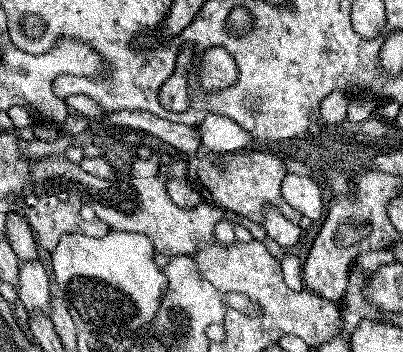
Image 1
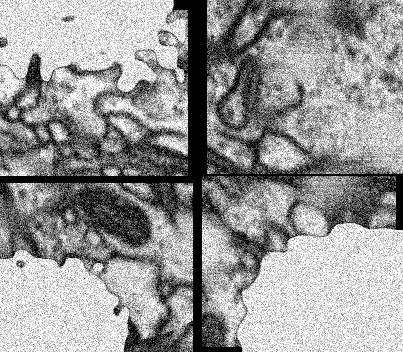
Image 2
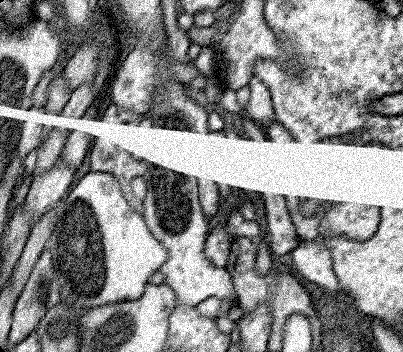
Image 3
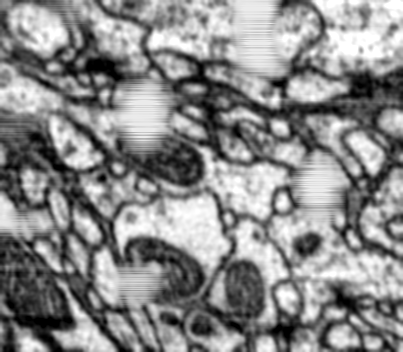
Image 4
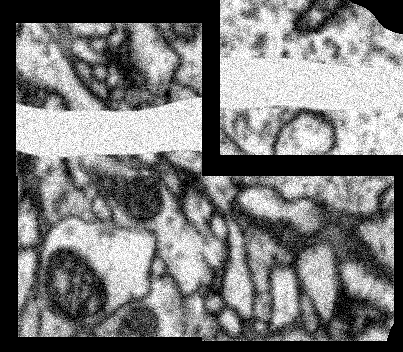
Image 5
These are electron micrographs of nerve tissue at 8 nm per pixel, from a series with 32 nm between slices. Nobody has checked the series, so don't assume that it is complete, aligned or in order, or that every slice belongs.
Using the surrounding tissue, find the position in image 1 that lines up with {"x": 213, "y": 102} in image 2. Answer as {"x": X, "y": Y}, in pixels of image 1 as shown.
{"x": 153, "y": 89}

